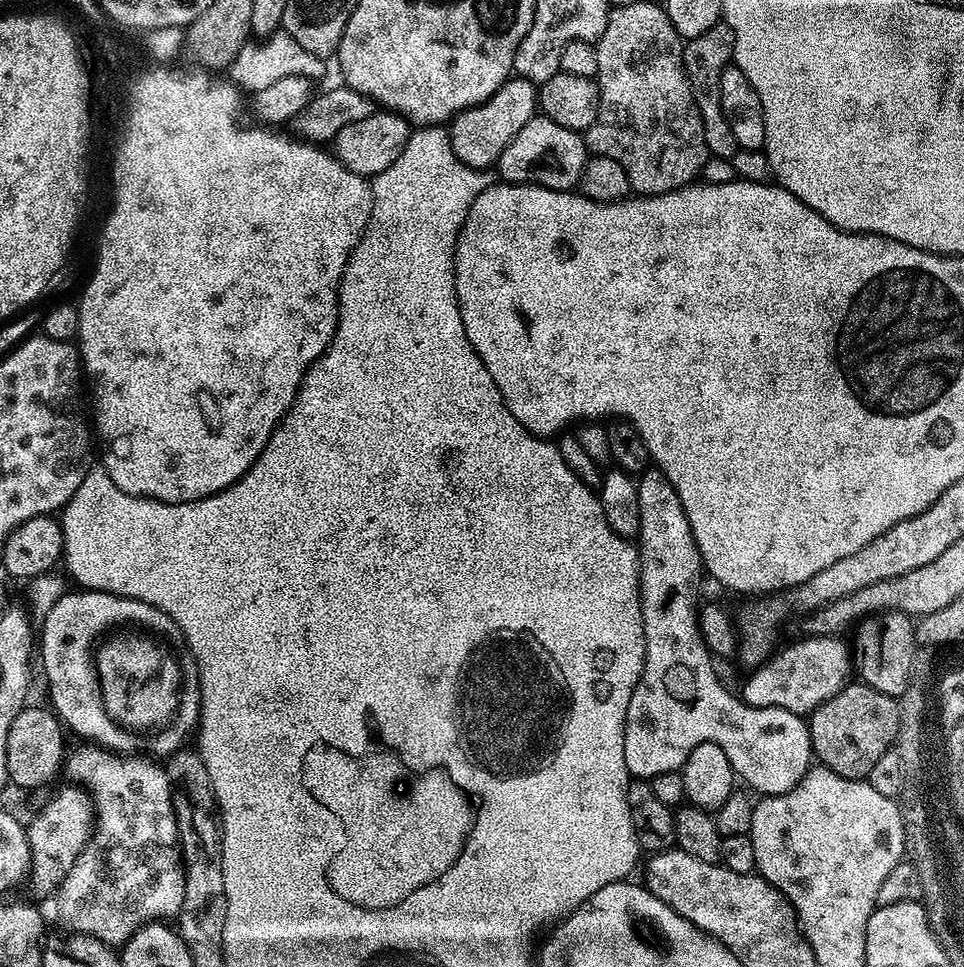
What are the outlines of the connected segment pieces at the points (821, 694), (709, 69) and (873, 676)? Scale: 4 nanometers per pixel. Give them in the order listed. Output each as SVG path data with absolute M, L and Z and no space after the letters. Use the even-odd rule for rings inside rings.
M809 635L808 640L800 640L789 648L784 648L780 653L769 655L759 666L751 669L748 681L744 684L742 699L750 706L759 708L781 708L790 710L796 716L807 717L822 702L834 698L849 683L848 664L850 668L850 648L843 644L840 636L813 636Z
M723 22L710 26L706 34L698 34L698 38L684 44L684 69L692 87L694 102L698 106L698 114L702 118L706 146L711 155L727 160L732 159L737 146L734 133L730 130L730 122L726 122L726 114L722 110L720 83L722 82L722 70L733 63L733 50L734 30L730 30L730 26Z
M882 612L861 620L855 632L854 664L860 667L859 679L882 694L899 698L906 690L911 658L918 649L913 621L902 612Z

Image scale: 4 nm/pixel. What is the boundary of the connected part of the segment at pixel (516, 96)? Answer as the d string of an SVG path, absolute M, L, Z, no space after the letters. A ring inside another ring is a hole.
M510 78L494 95L478 107L468 108L453 117L449 127L451 146L455 156L472 168L491 167L502 150L513 140L518 130L535 115L538 92L531 80Z

